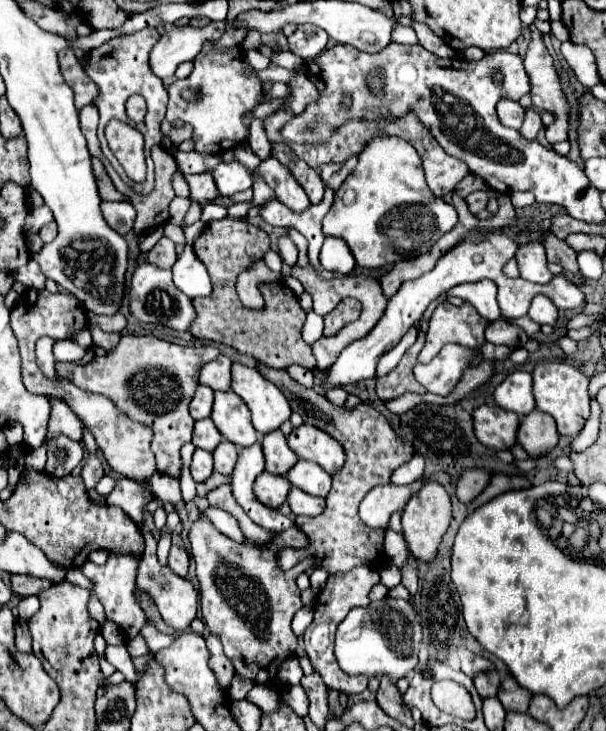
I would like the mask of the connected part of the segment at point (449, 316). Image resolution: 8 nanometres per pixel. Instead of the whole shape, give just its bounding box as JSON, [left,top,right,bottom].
[419,301,489,363]

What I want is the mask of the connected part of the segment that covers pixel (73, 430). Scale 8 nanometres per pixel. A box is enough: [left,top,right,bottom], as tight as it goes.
[47,399,83,441]

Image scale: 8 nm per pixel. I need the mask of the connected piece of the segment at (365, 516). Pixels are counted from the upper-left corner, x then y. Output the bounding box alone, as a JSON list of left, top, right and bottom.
[359,483,417,529]

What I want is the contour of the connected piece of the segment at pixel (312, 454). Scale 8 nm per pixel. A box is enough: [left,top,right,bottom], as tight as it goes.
[289,425,345,475]

